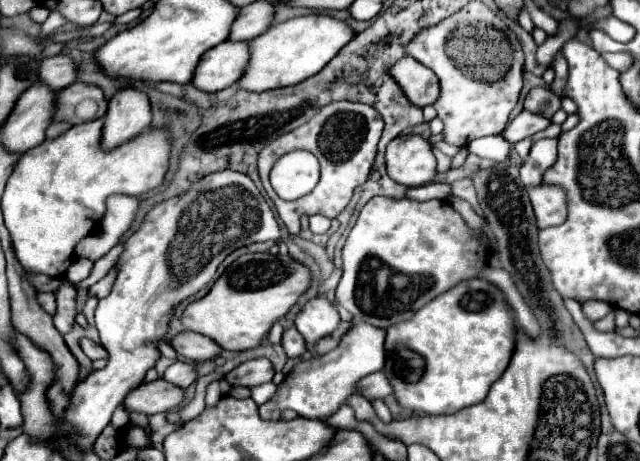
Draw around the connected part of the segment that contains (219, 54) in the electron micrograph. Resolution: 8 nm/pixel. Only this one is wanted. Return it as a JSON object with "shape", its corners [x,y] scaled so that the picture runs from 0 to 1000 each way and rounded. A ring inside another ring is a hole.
{"shape":[[[353,87],[325,108],[306,148],[300,182],[319,200],[341,200],[369,182],[391,130],[391,91]]]}

